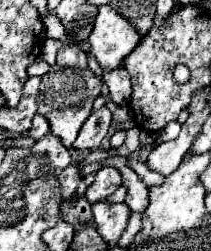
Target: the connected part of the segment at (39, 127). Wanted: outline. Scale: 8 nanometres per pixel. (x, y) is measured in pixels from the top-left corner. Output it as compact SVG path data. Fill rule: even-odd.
M34 116L34 120L32 120L32 130L28 130L26 132L26 136L28 138L34 138L34 140L38 140L38 138L42 138L42 136L46 136L50 132L50 126L48 126L48 122L46 122L46 118L42 118L42 116Z

